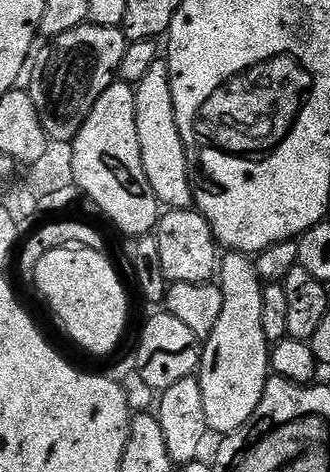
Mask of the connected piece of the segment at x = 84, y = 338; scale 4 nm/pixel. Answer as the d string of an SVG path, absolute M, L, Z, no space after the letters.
M66 247L49 251L39 259L32 271L31 280L37 284L43 300L49 304L49 309L61 320L65 333L81 349L101 357L109 353L121 341L125 333L125 324L129 321L129 297L125 294L125 285L117 274L112 263L105 258L106 254L98 249L82 247Z

